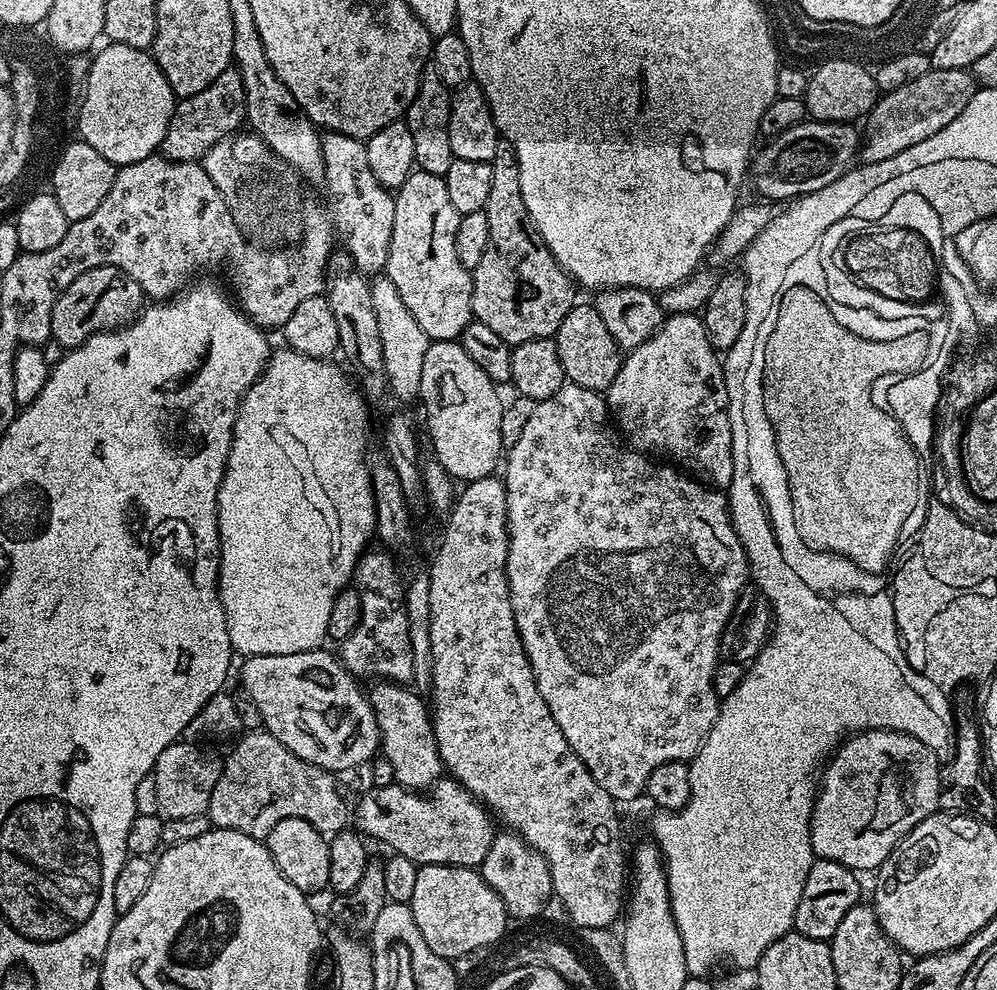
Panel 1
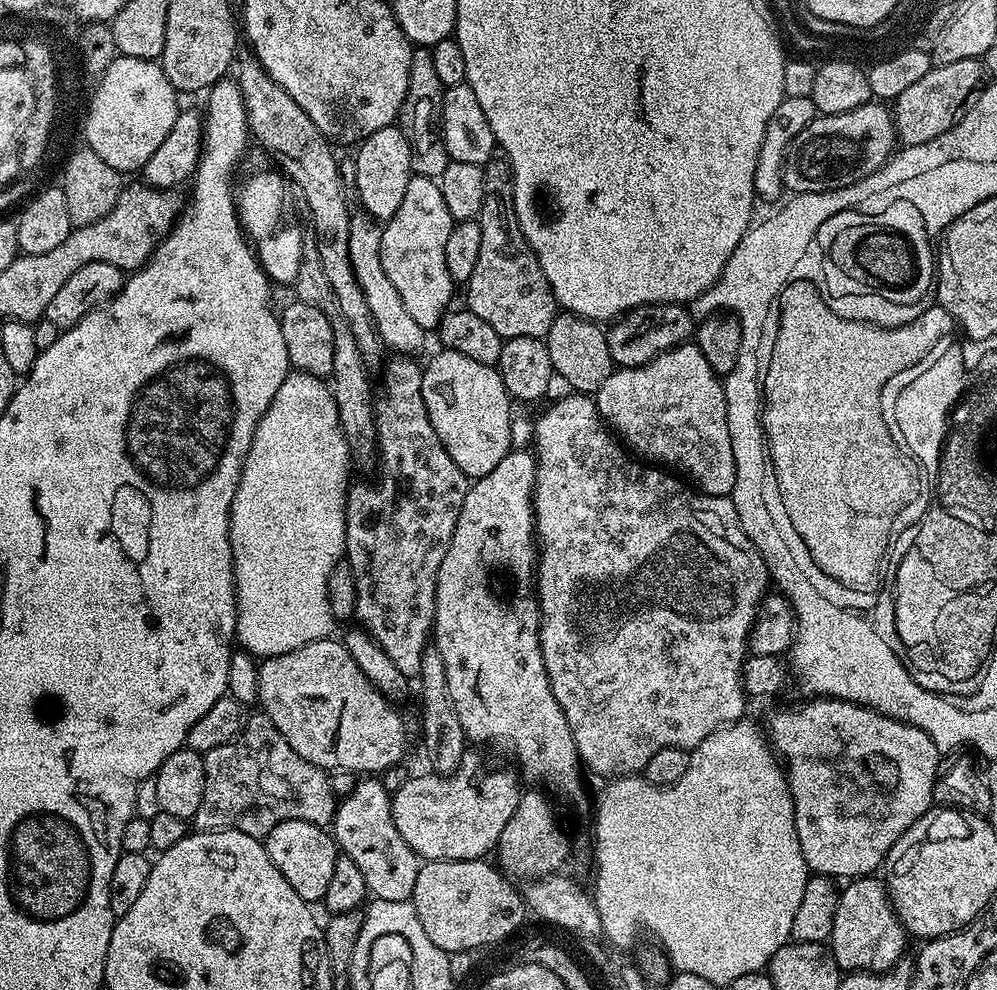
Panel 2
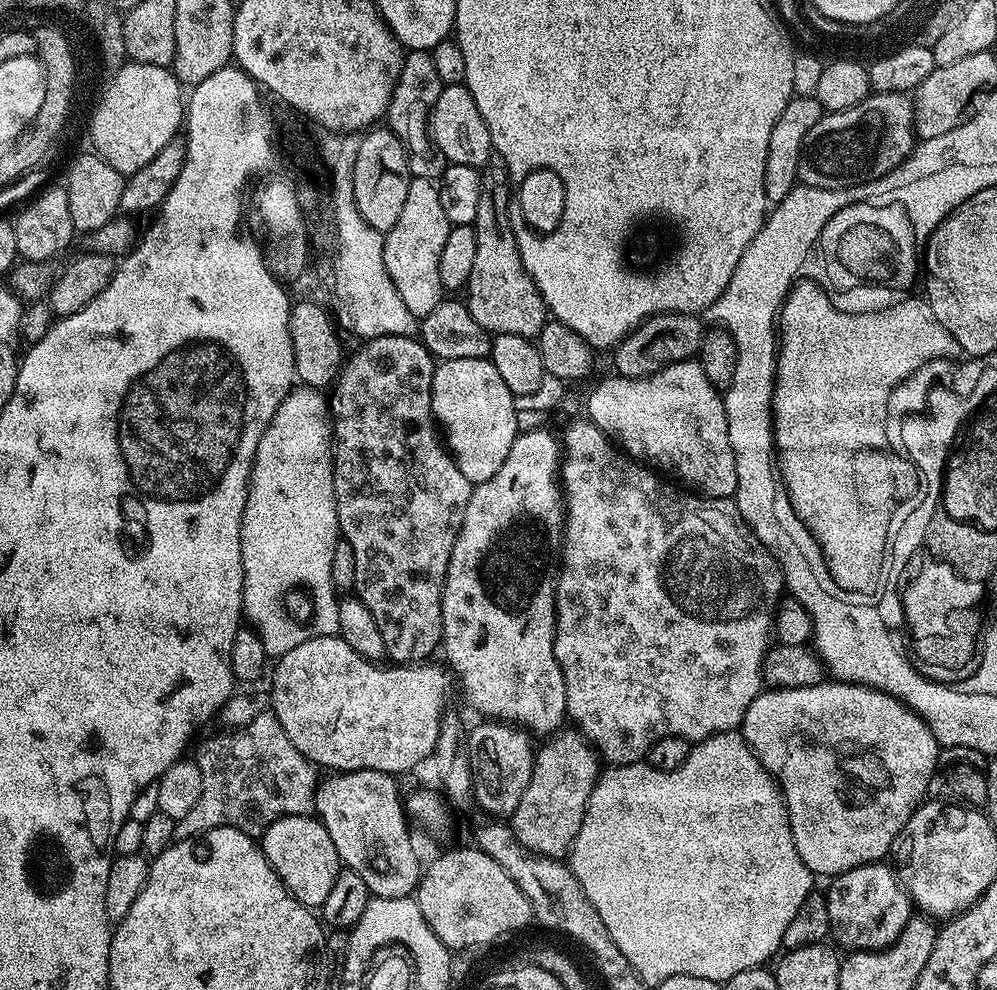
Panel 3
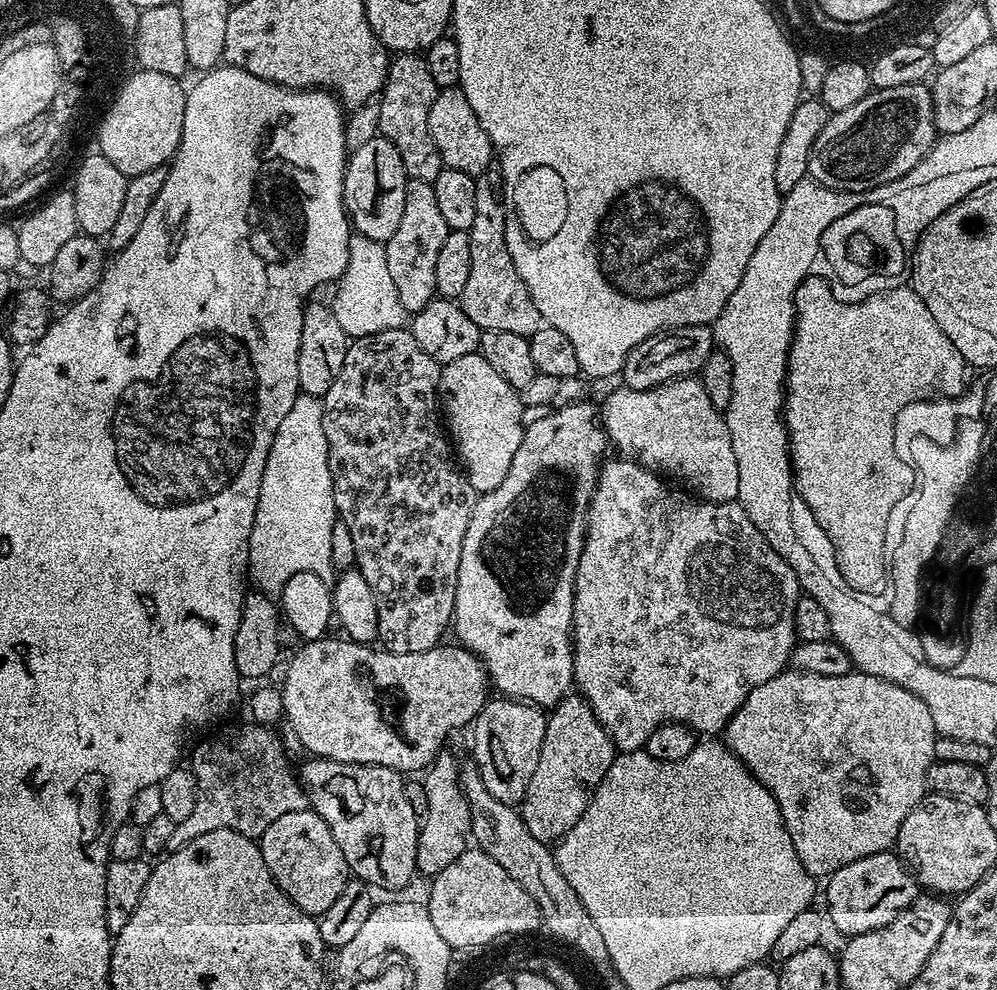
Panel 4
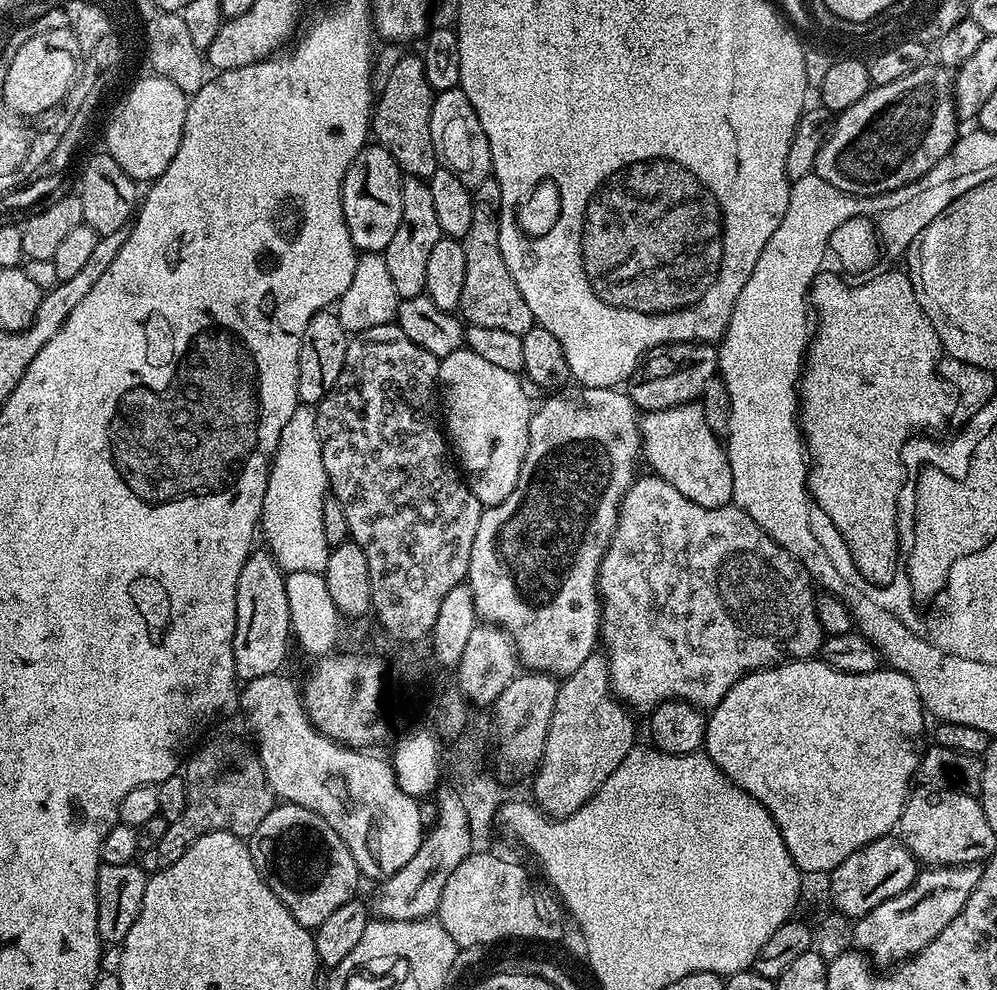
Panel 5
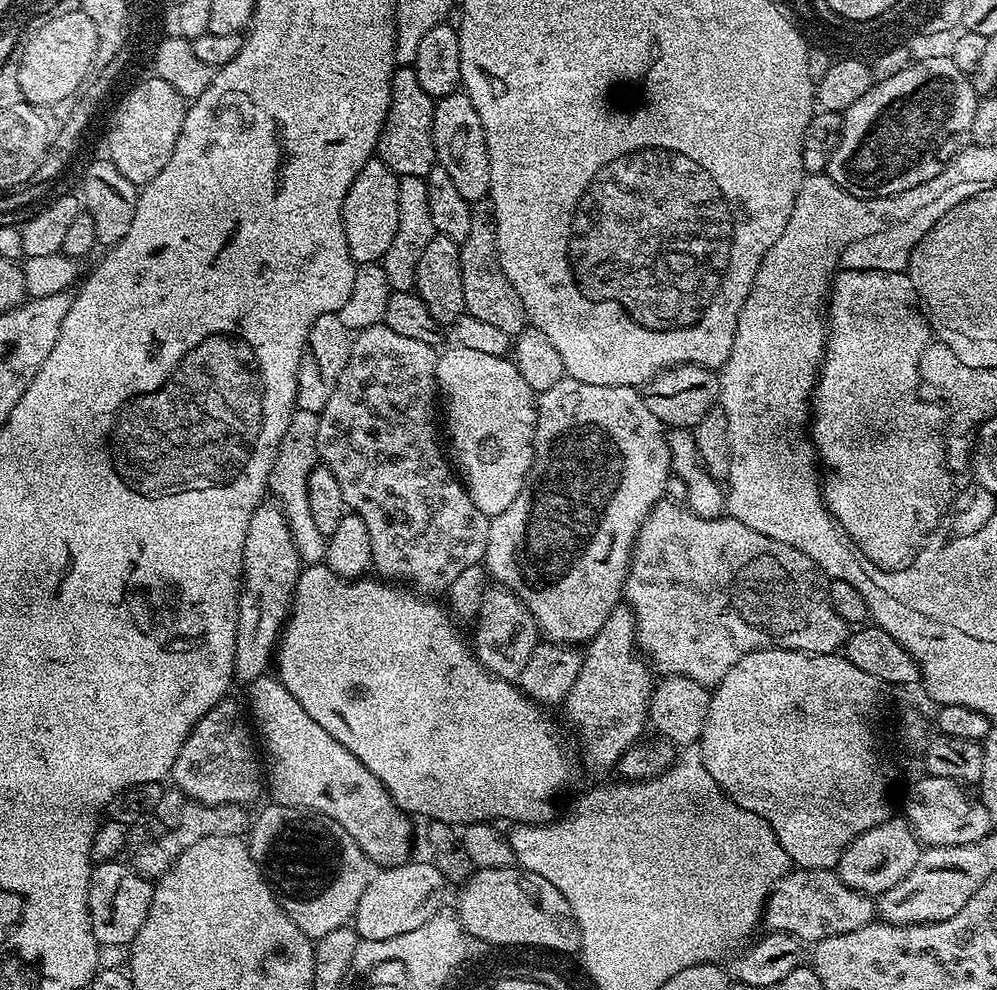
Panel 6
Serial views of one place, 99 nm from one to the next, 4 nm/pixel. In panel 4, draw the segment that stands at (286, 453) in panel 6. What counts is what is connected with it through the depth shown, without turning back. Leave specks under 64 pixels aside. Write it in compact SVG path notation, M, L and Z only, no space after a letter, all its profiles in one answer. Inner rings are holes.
M319 396L296 397L294 406L286 410L286 418L274 434L274 442L268 451L266 466L262 474L262 486L258 494L258 506L254 514L254 526L248 539L248 571L257 589L265 594L279 594L284 584L294 574L309 572L318 574L326 582L334 576L332 559L330 558L330 534L337 520L334 506L334 486L328 465L328 447L326 433L322 430L323 399Z

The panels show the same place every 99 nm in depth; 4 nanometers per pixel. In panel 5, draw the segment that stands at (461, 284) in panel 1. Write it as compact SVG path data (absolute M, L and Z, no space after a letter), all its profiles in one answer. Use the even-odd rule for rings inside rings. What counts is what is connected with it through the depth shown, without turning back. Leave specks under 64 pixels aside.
M417 176L407 177L402 186L402 222L398 222L398 230L394 238L390 238L390 246L386 246L382 253L386 267L390 269L394 290L401 300L424 295L426 261L430 259L434 242L438 242L441 235L427 180L419 180Z

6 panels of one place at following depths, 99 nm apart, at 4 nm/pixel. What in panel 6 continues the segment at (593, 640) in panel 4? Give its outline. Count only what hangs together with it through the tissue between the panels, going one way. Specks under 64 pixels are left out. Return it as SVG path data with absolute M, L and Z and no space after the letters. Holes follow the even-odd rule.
M671 499L657 500L650 515L636 531L636 543L632 546L632 560L628 564L628 577L624 580L622 600L632 609L636 616L636 647L650 661L651 667L661 677L689 676L694 682L715 686L732 667L746 654L766 650L767 648L785 648L795 652L811 652L814 656L836 654L848 643L850 626L834 610L828 597L825 577L813 560L806 558L802 550L794 550L794 546L786 546L786 542L774 542L774 538L766 538L766 534L758 534L758 530L750 530L742 522L730 515L719 516L713 520L698 518L687 507L671 504Z

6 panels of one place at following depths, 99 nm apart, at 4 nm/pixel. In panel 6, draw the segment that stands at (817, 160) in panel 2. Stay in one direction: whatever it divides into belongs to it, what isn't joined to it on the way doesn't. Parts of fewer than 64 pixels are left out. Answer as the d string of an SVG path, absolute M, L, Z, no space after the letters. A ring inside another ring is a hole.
M951 55L928 56L925 60L909 63L908 67L890 78L873 83L872 89L854 106L844 111L840 138L828 158L826 174L843 192L858 198L897 196L930 178L938 178L942 170L963 150L970 140L970 122L978 93L974 90L969 73L954 66Z

